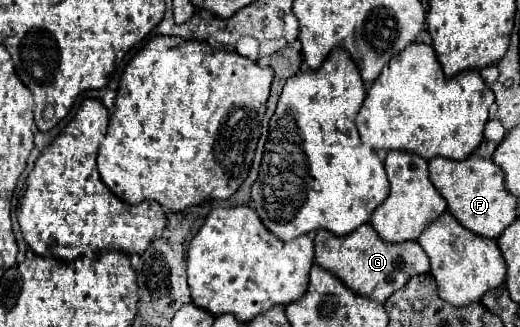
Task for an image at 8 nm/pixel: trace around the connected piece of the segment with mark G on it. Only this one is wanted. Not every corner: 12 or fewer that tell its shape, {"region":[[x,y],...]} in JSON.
{"region":[[370,224],[318,230],[316,264],[384,302],[430,260]]}

